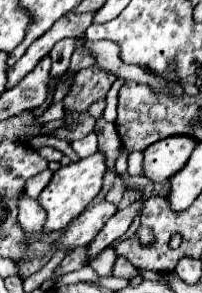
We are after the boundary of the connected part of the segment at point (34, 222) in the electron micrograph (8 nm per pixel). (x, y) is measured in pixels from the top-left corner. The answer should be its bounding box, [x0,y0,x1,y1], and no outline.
[19,194,45,234]

